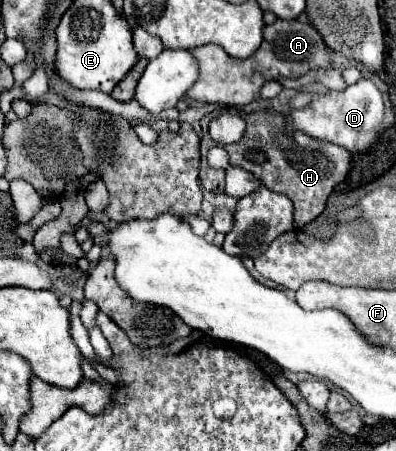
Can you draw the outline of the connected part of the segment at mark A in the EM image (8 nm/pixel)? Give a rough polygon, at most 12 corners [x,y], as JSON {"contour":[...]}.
{"contour":[[275,20],[245,58],[191,50],[191,100],[245,106],[269,80],[333,68],[311,24]]}

